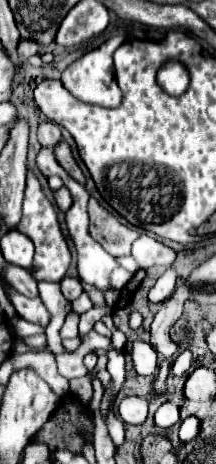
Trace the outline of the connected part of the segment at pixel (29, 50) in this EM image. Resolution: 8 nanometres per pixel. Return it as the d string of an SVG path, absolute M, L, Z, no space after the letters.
M21 38L21 40L19 40L19 46L17 46L17 52L19 52L19 58L21 58L21 60L27 60L29 56L33 56L33 54L39 52L39 44L37 44L35 40L25 40L25 38Z

